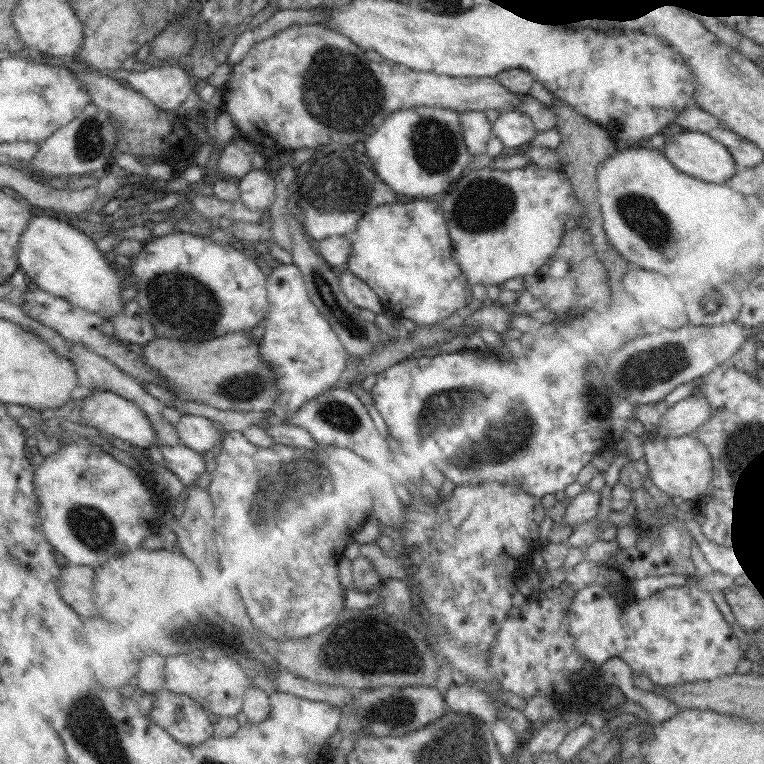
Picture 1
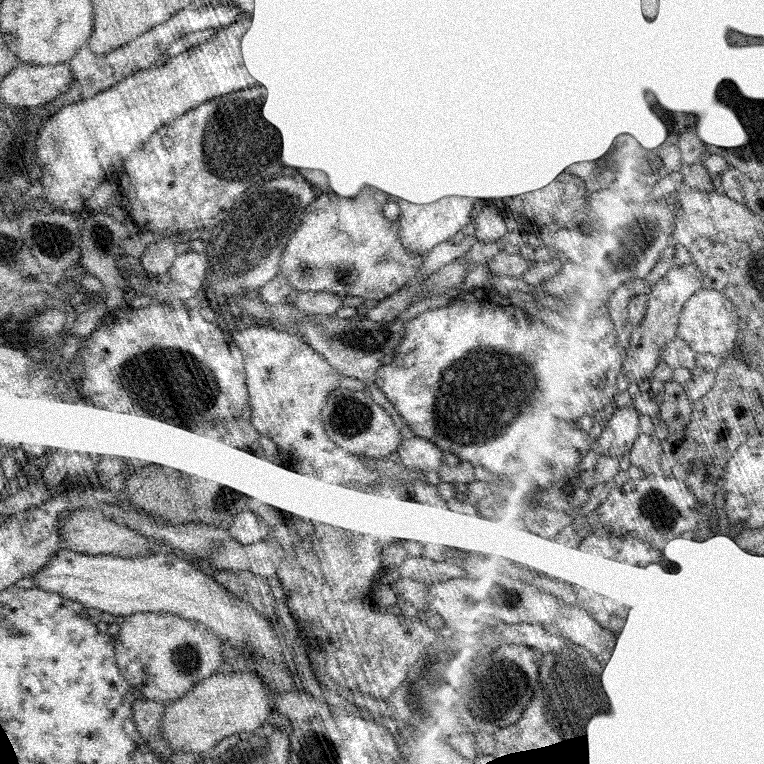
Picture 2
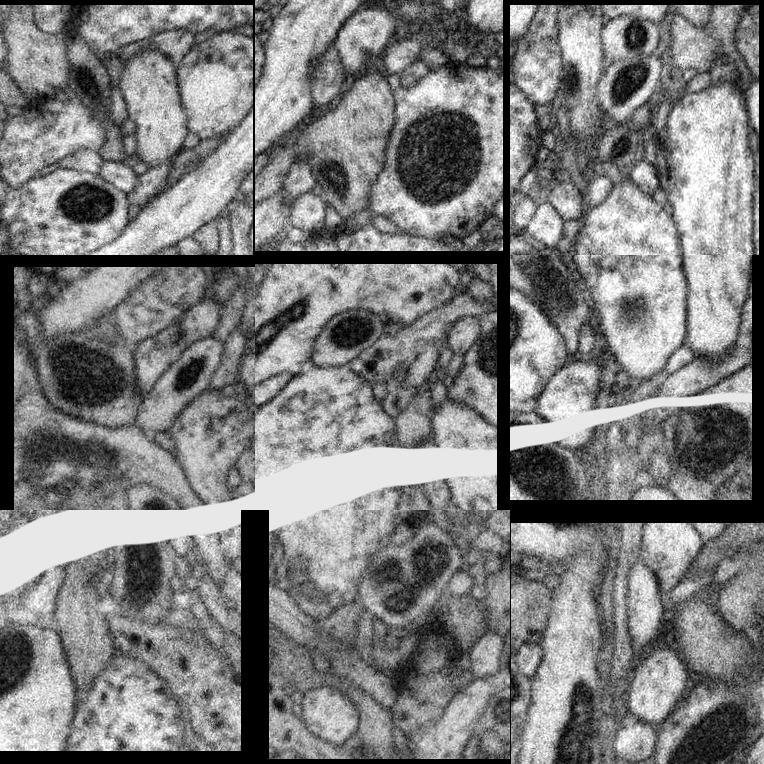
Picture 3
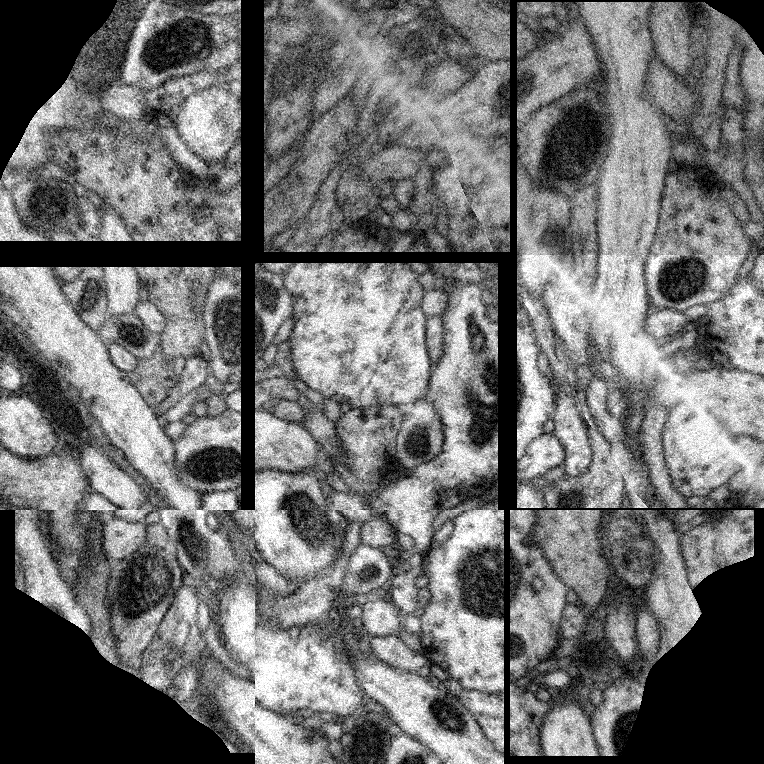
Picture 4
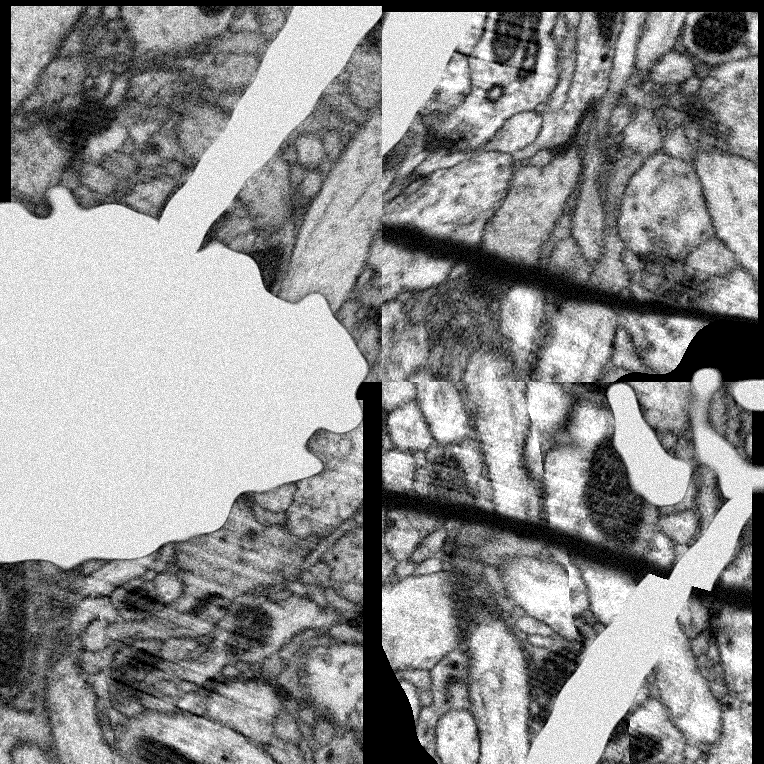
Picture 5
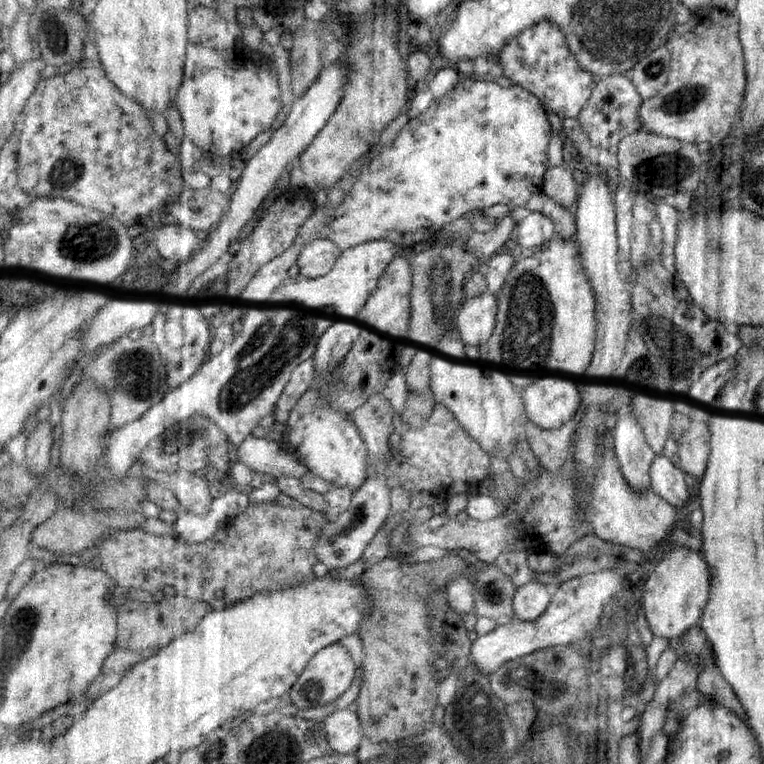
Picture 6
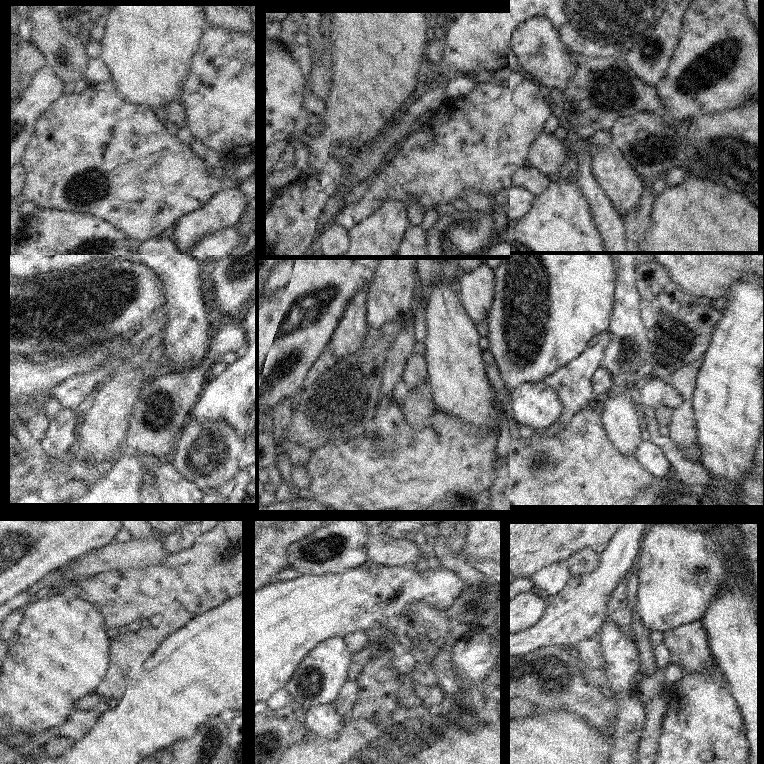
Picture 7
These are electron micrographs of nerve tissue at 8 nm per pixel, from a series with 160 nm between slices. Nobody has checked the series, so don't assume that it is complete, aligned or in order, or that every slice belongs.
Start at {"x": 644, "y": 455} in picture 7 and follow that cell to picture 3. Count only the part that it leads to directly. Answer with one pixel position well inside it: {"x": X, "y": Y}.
{"x": 672, "y": 544}

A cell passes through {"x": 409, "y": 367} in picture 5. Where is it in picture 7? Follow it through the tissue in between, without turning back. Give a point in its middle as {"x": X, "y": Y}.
{"x": 540, "y": 52}

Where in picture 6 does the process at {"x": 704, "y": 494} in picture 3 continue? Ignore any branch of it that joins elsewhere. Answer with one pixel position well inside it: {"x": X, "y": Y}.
{"x": 693, "y": 451}

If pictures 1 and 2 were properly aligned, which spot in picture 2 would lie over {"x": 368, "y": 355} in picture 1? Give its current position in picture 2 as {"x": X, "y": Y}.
{"x": 365, "y": 354}

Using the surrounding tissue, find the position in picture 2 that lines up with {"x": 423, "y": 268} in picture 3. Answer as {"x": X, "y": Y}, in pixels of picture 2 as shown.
{"x": 260, "y": 366}

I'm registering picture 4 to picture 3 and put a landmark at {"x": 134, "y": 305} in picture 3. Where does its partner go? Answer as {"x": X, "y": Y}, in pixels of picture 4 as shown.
{"x": 598, "y": 226}

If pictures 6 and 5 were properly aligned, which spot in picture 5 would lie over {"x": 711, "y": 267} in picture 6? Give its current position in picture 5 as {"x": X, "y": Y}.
{"x": 480, "y": 605}

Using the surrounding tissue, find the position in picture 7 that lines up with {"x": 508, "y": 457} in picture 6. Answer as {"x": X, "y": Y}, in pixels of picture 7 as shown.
{"x": 513, "y": 464}

